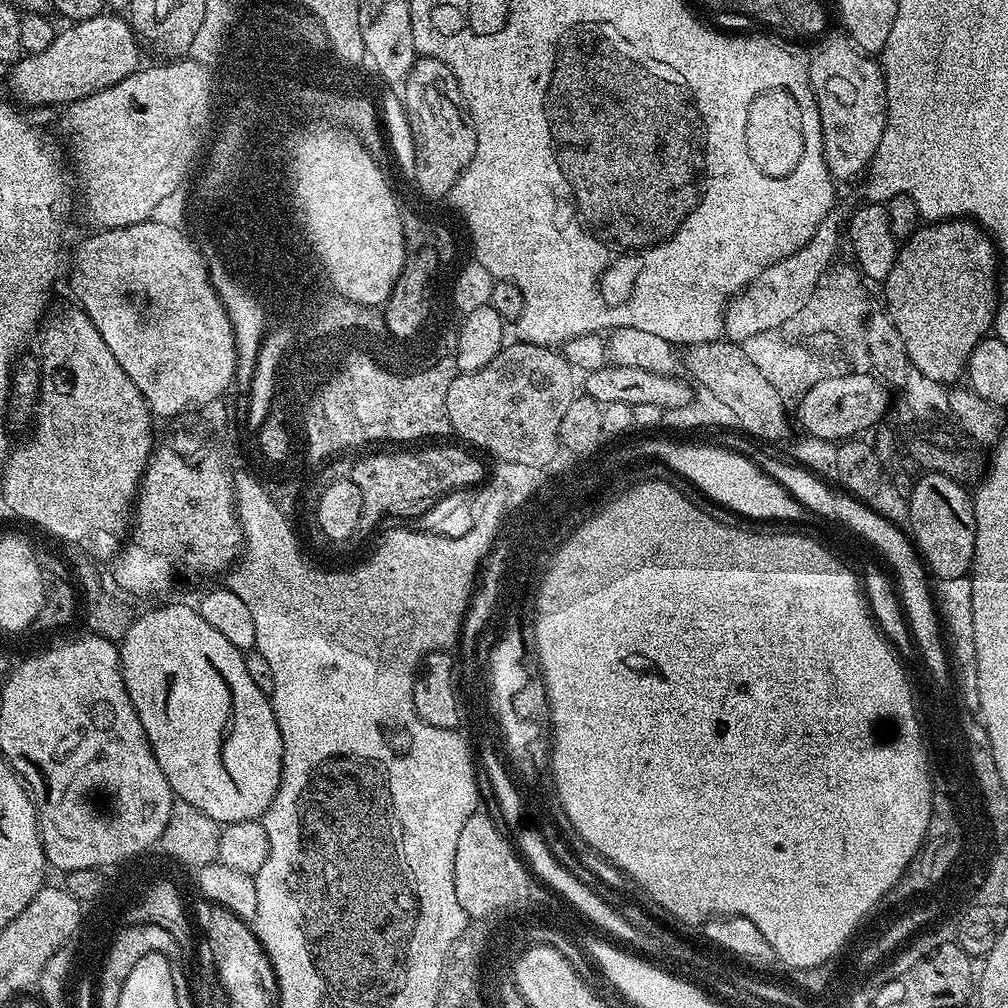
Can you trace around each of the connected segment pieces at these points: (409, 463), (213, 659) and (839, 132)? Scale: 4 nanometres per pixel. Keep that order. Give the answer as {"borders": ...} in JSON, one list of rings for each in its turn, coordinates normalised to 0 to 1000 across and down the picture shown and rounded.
{"borders":[[[[425,442],[414,443],[417,444],[414,448],[389,446],[382,453],[362,456],[357,463],[350,465],[351,482],[355,482],[355,487],[359,490],[359,512],[365,512],[365,516],[372,516],[375,520],[382,515],[382,512],[414,512],[417,514],[444,489],[467,485],[467,480],[472,480],[479,474],[480,460],[475,456],[477,453],[469,450],[463,443],[460,443],[461,445],[421,443]]],[[[163,599],[130,616],[118,636],[119,664],[141,716],[141,724],[169,776],[172,791],[196,800],[218,818],[258,813],[265,806],[278,779],[282,761],[280,728],[272,712],[269,693],[248,674],[242,647],[228,641],[221,629],[204,618],[204,613],[187,599]]],[[[823,42],[817,48],[817,54],[812,56],[806,69],[805,85],[813,105],[813,115],[816,127],[817,156],[820,167],[828,180],[841,179],[849,173],[853,174],[864,162],[871,142],[874,141],[875,129],[878,128],[878,117],[881,115],[881,98],[879,97],[876,66],[869,61],[851,56],[837,42]]]]}

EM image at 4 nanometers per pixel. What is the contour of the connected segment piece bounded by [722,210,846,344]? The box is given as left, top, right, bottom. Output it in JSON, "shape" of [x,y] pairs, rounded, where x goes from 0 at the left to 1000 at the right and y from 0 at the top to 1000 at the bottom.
{"shape":[[[832,208],[821,210],[817,219],[810,223],[810,231],[800,244],[766,261],[737,289],[725,296],[719,303],[716,322],[719,336],[738,341],[751,330],[766,329],[773,319],[780,320],[789,311],[796,310],[800,298],[804,296],[804,292],[820,271],[819,266],[824,264],[825,257],[828,256],[829,249],[833,246],[833,238],[835,242],[835,223],[838,218],[839,214],[836,214]]]}

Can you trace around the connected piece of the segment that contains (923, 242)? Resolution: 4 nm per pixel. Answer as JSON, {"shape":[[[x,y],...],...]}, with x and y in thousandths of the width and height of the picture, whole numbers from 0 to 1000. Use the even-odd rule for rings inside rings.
{"shape":[[[960,216],[918,221],[892,243],[887,264],[875,279],[877,298],[881,301],[879,313],[885,317],[898,340],[902,360],[917,375],[936,383],[943,382],[943,377],[951,373],[953,376],[966,343],[970,343],[970,339],[985,328],[990,301],[988,262],[990,247],[985,235]]]}

